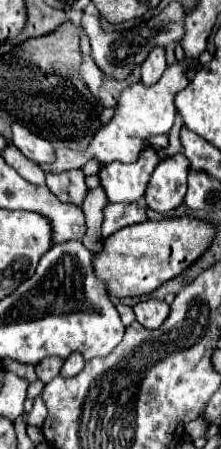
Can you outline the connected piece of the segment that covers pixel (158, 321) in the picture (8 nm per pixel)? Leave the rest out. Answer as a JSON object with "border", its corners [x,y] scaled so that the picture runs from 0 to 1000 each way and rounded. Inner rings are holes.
{"border":[[[656,668],[656,673],[620,673],[602,682],[611,690],[611,708],[638,726],[692,735],[692,731],[719,731],[747,708],[765,704],[765,677],[738,673],[738,668]]]}

